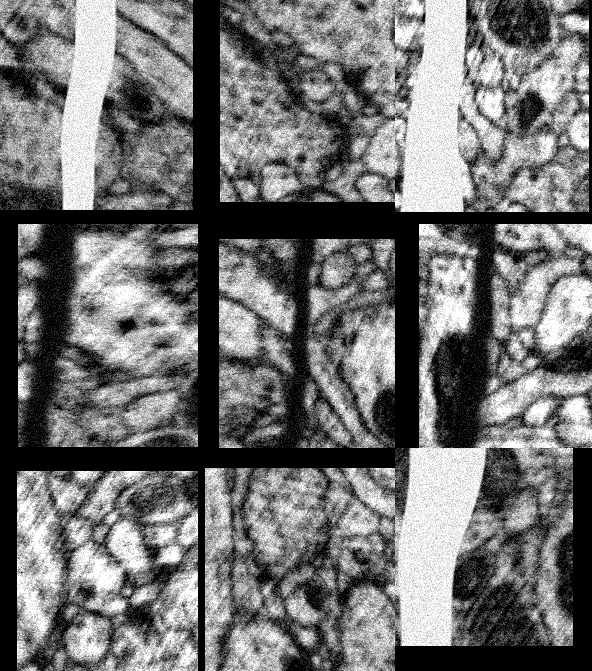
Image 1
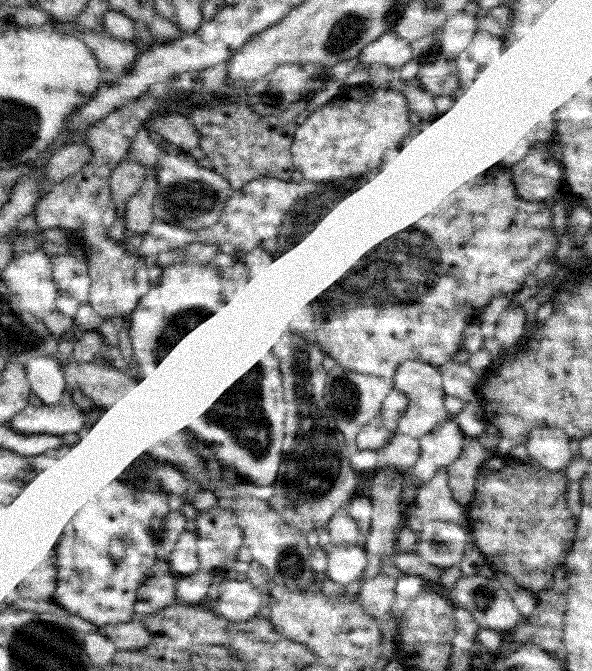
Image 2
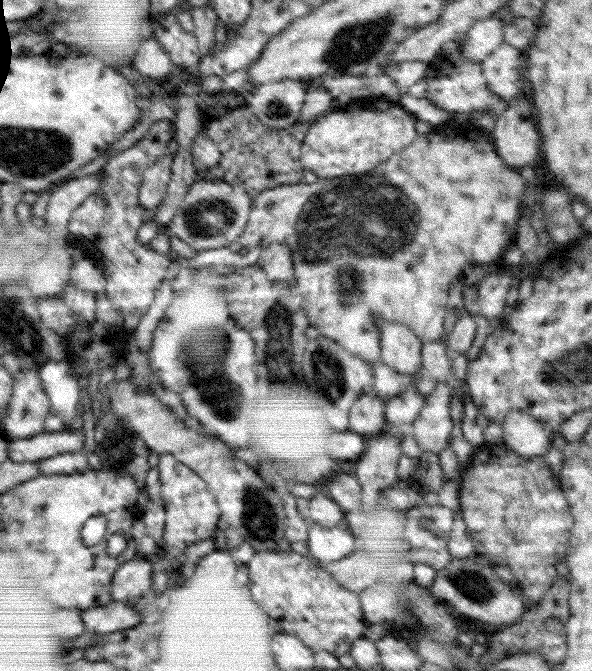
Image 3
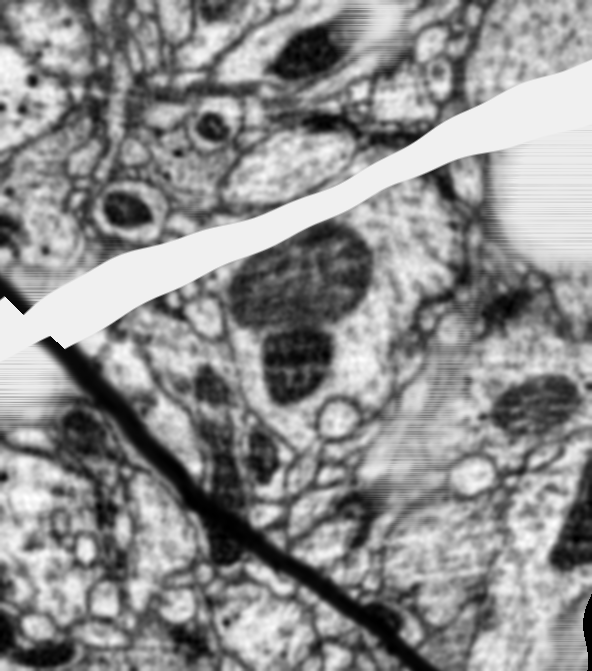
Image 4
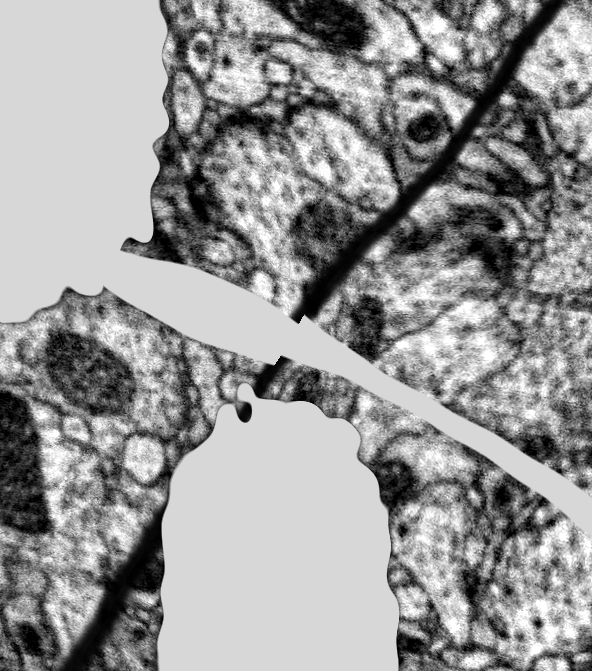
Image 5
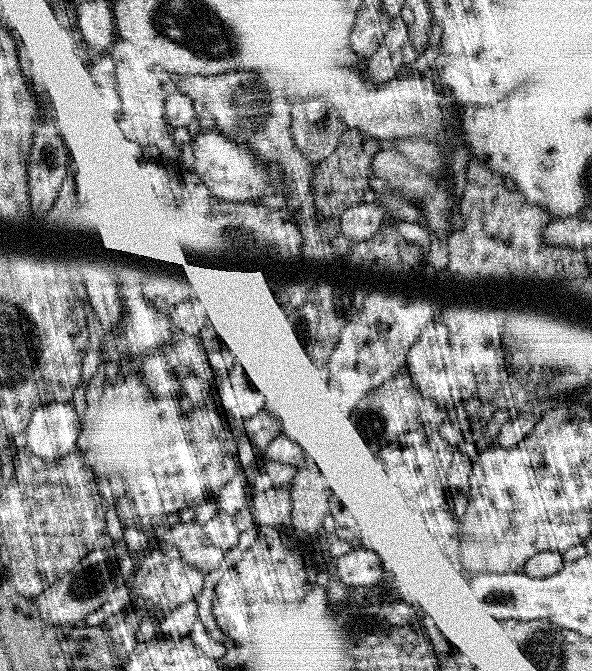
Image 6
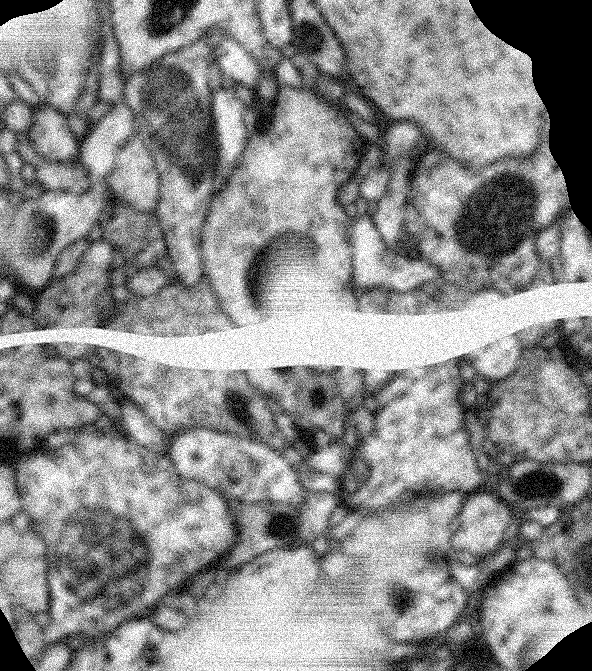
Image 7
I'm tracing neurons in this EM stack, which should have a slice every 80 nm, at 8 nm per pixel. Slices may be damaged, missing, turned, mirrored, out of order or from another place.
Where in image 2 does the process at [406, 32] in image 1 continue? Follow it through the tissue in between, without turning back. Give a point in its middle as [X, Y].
[441, 448]

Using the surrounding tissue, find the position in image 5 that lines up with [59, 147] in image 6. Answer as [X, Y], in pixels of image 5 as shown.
[194, 78]

